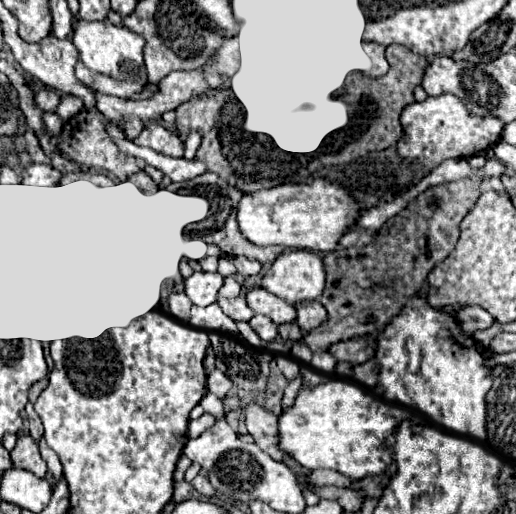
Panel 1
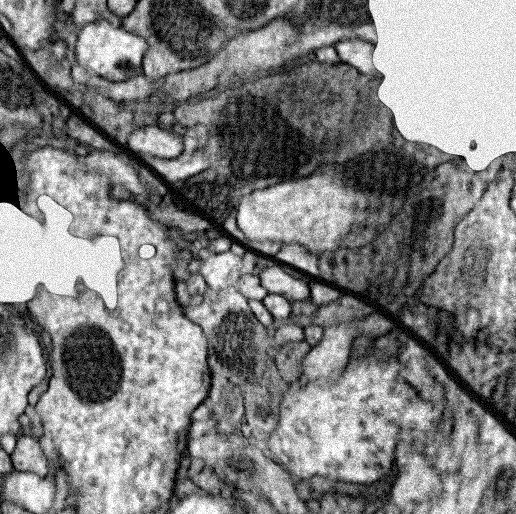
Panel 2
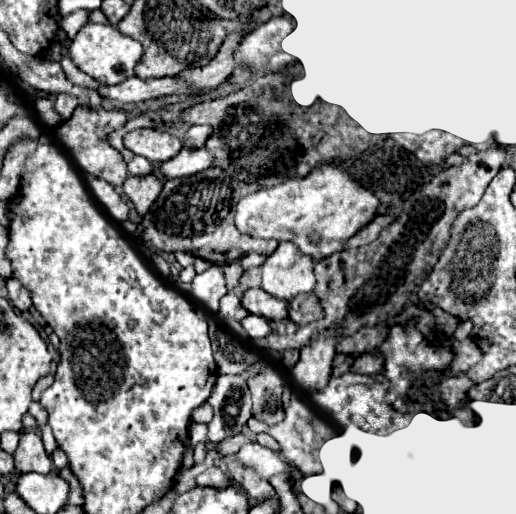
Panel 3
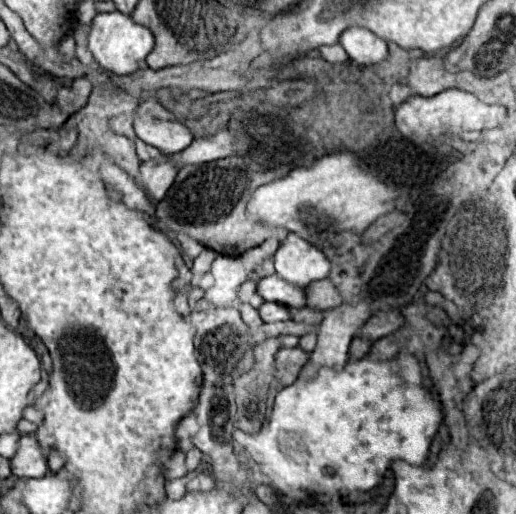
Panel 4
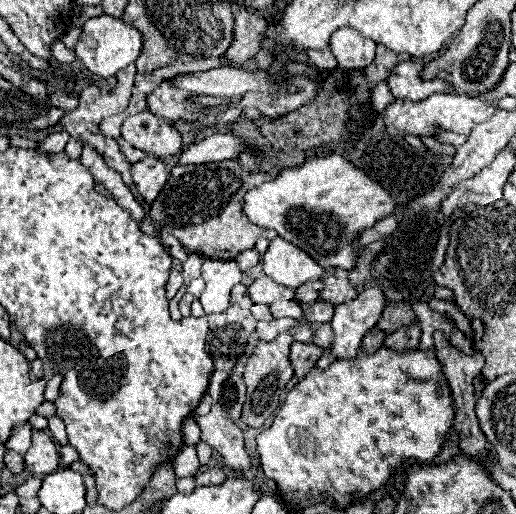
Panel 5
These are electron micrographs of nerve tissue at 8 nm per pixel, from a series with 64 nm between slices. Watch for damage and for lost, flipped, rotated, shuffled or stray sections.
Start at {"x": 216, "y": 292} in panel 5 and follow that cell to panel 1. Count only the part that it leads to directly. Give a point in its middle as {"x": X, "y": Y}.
{"x": 203, "y": 289}

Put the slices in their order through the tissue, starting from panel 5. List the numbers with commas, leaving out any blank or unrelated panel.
5, 4, 3, 2, 1

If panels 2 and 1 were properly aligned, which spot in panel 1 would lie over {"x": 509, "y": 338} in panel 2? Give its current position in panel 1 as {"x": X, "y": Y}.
{"x": 513, "y": 339}

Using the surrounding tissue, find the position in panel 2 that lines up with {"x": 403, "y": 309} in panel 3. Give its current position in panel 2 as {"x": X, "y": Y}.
{"x": 405, "y": 310}

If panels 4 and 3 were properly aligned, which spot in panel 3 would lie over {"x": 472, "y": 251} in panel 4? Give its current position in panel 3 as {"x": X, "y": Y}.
{"x": 464, "y": 258}

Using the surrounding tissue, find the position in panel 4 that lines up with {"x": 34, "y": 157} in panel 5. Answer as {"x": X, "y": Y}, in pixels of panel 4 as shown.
{"x": 45, "y": 153}

